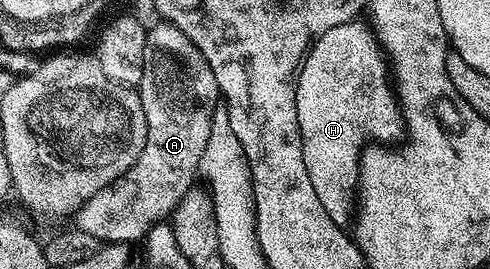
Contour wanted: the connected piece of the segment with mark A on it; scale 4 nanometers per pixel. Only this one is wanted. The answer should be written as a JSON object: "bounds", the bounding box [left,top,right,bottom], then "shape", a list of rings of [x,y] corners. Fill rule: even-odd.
{"bounds":[76,22,220,245],"shape":[[[157,22],[158,24],[150,24],[146,33],[146,45],[144,46],[144,74],[140,78],[140,82],[136,85],[136,91],[140,102],[144,106],[144,118],[146,119],[146,141],[144,142],[144,150],[140,150],[140,154],[136,158],[136,162],[132,162],[132,166],[125,174],[114,181],[110,187],[100,190],[88,200],[86,205],[76,214],[76,227],[84,230],[88,234],[92,234],[92,238],[96,238],[100,242],[107,244],[128,244],[133,245],[134,240],[141,241],[146,235],[151,225],[161,223],[166,217],[173,213],[178,207],[178,203],[184,199],[195,187],[194,179],[197,181],[200,176],[202,167],[202,155],[204,154],[204,146],[208,146],[208,138],[210,137],[210,115],[214,112],[216,105],[220,100],[220,93],[216,86],[216,78],[212,74],[212,70],[208,66],[208,62],[204,58],[204,54],[200,54],[200,50],[185,36],[184,33],[174,24],[165,22]]]}

